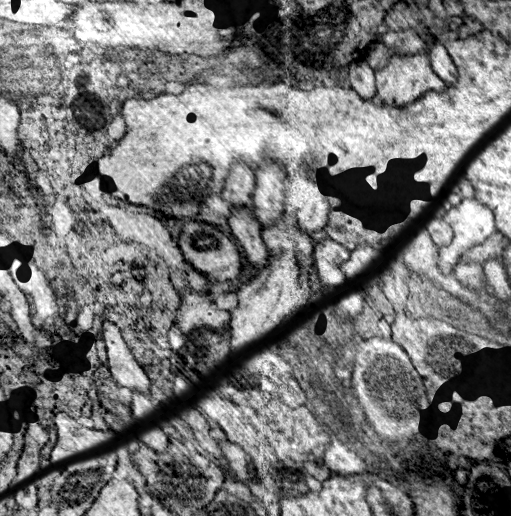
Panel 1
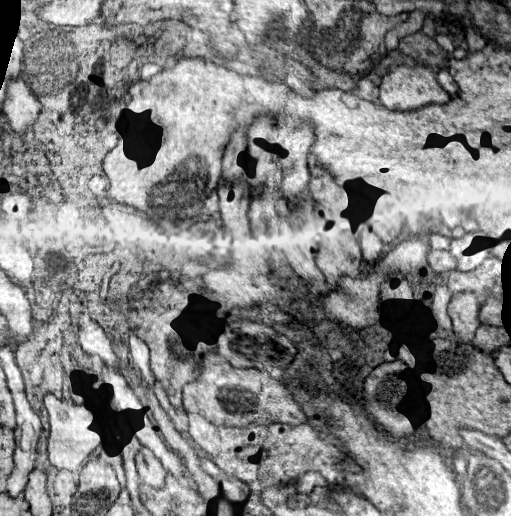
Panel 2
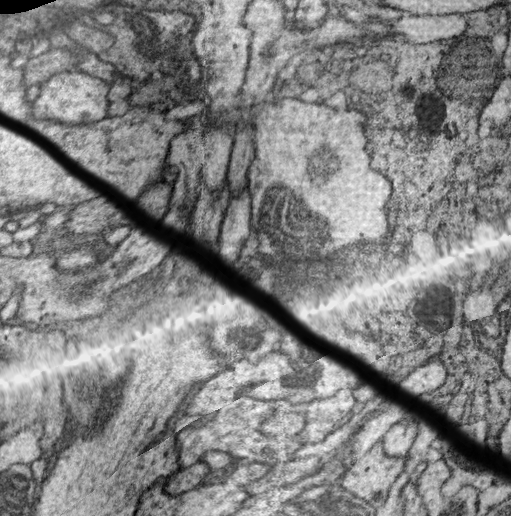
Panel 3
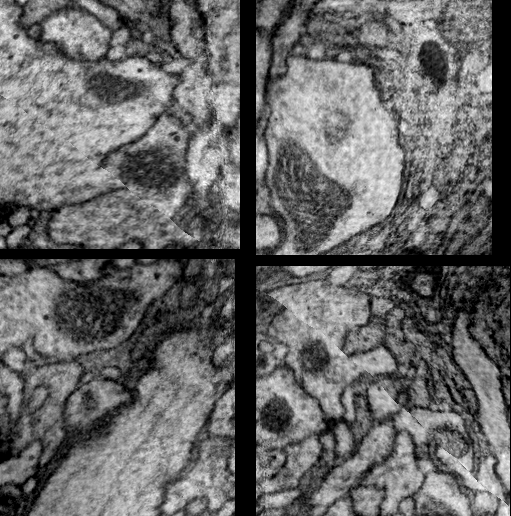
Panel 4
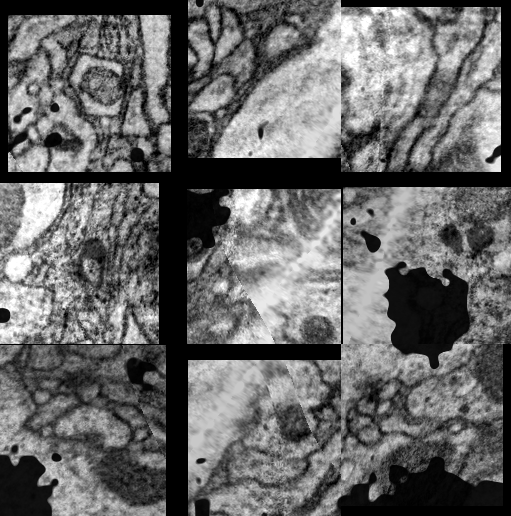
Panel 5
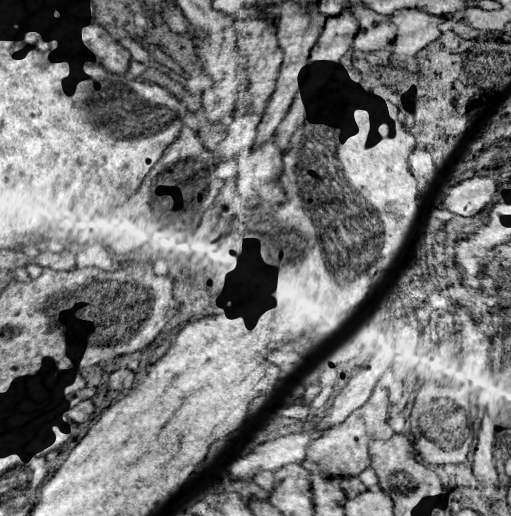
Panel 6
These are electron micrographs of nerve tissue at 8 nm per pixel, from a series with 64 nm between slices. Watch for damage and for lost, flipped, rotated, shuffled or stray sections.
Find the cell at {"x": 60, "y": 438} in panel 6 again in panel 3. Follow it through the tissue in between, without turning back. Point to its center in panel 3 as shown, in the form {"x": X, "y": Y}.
{"x": 25, "y": 448}

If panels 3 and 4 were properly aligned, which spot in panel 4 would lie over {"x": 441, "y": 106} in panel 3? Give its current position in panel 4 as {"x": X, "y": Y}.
{"x": 444, "y": 57}

